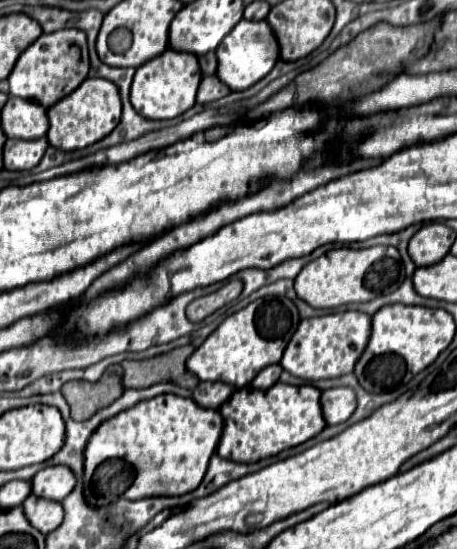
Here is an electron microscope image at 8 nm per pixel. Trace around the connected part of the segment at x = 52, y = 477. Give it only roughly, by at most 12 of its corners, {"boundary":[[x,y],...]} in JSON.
{"boundary":[[67,466],[31,478],[35,496],[61,502],[75,486]]}

